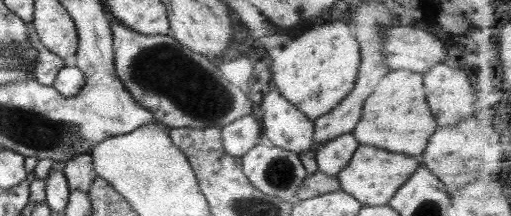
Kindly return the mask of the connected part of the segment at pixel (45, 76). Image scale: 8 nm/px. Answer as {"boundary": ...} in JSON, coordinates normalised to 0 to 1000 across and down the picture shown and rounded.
{"boundary":[[[55,111],[55,171],[59,194],[63,194],[63,213],[74,231],[72,296],[65,329],[65,361],[82,394],[100,398],[115,324],[127,301],[125,278],[114,250],[98,241],[78,194],[76,167],[70,157],[70,130],[63,111]]]}

